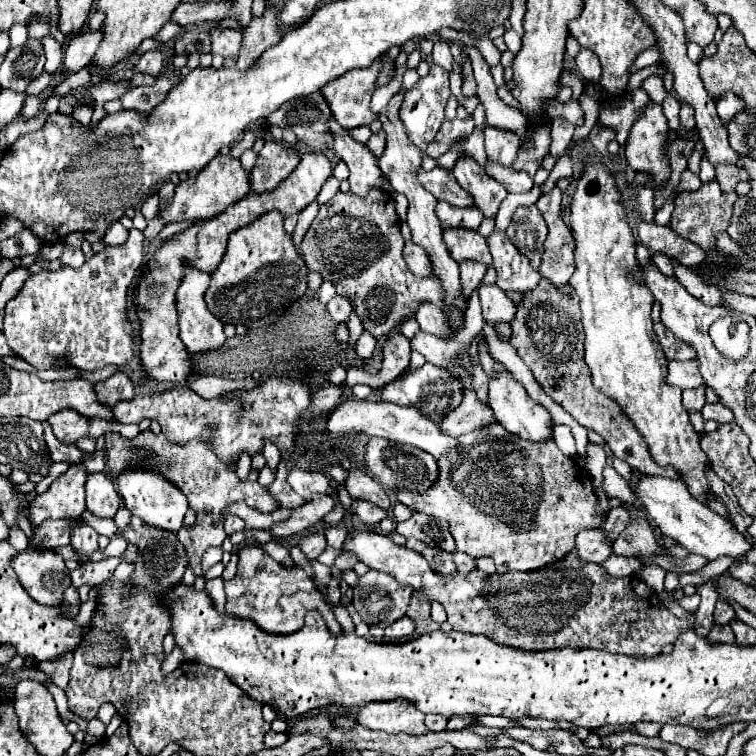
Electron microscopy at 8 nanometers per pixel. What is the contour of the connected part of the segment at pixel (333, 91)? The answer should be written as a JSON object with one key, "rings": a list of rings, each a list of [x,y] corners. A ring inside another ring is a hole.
{"rings":[[[383,57],[375,59],[371,67],[353,69],[321,87],[329,109],[337,123],[345,129],[371,125],[379,113],[371,111],[371,95],[377,89],[377,79],[383,69]]]}

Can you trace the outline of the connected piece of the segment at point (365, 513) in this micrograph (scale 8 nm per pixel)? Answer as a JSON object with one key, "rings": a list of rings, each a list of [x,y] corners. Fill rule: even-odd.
{"rings":[[[353,501],[353,511],[359,515],[359,519],[367,527],[377,527],[387,517],[387,513],[381,507],[377,507],[369,501]]]}

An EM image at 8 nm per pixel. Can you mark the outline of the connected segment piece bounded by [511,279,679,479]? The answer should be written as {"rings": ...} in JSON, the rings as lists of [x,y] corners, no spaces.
{"rings":[[[541,279],[539,285],[527,291],[523,301],[517,305],[517,315],[511,321],[511,329],[511,345],[517,349],[519,357],[531,369],[533,377],[541,383],[545,393],[565,411],[569,411],[575,417],[575,421],[579,421],[585,429],[601,433],[615,457],[623,459],[641,473],[665,475],[671,479],[679,477],[673,465],[661,467],[653,463],[653,455],[649,453],[649,445],[645,443],[643,435],[633,427],[633,423],[629,423],[625,415],[621,415],[613,399],[609,399],[601,389],[593,387],[589,379],[589,367],[585,367],[583,361],[585,335],[581,331],[579,299],[571,285],[553,287],[547,279]]]}

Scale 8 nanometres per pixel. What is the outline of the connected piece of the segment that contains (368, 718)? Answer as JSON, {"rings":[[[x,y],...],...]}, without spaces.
{"rings":[[[393,699],[389,703],[367,703],[357,713],[357,723],[367,729],[377,729],[385,733],[427,733],[423,719],[425,715],[417,709],[417,705],[409,703],[407,699]]]}

